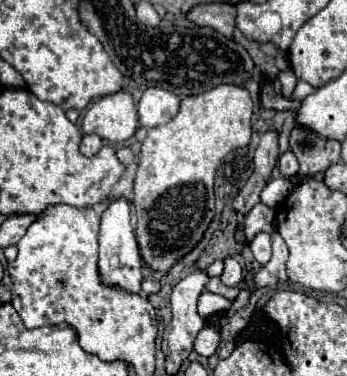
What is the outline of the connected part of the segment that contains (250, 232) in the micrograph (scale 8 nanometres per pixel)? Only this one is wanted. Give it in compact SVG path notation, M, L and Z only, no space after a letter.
M258 203L252 207L252 211L244 217L244 233L246 239L252 241L252 237L260 231L272 233L276 229L276 219L274 219L274 209L266 207L264 203Z

